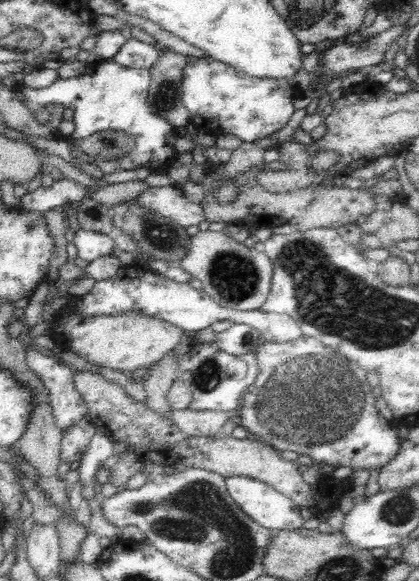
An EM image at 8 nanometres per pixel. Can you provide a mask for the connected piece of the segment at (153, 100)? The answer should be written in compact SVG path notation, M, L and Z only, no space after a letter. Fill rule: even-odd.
M173 50L162 52L152 65L147 102L154 115L166 119L172 127L186 128L191 123L190 112L182 101L181 81L189 57Z

